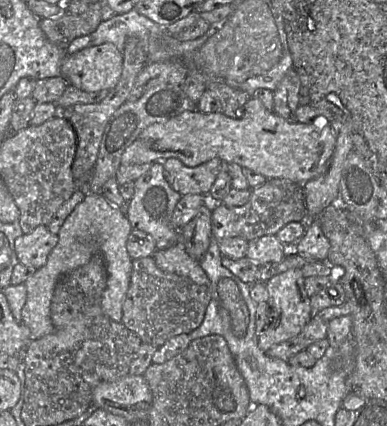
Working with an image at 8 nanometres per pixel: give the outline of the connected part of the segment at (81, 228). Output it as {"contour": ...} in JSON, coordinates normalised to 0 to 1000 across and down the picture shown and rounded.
{"contour":[[[264,455],[222,458],[158,531],[150,570],[114,624],[59,664],[67,674],[67,709],[57,723],[54,761],[72,772],[78,798],[96,798],[140,777],[129,721],[147,664],[168,643],[214,624],[245,599],[266,606],[276,636],[274,674],[261,700],[264,730],[289,754],[315,756],[318,714],[341,643],[344,610],[326,582],[339,542],[339,526],[318,493],[274,469]]]}

